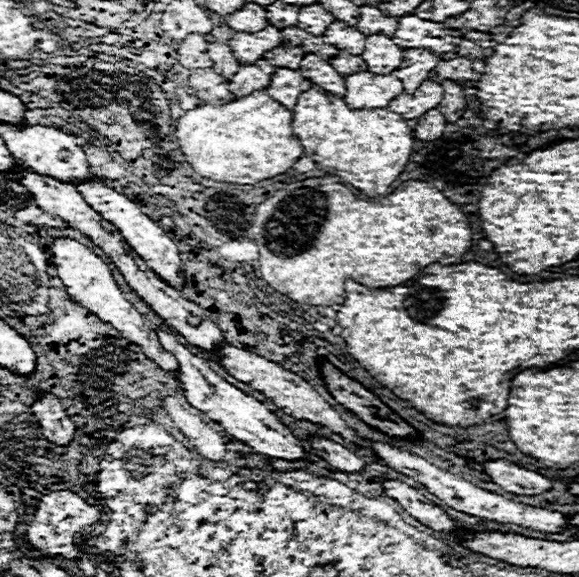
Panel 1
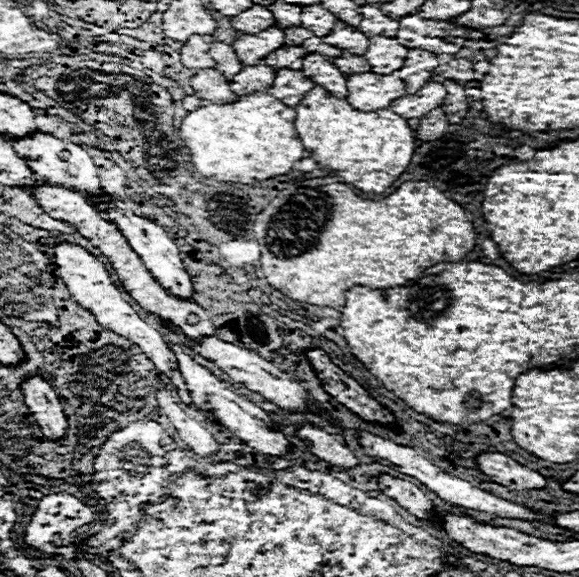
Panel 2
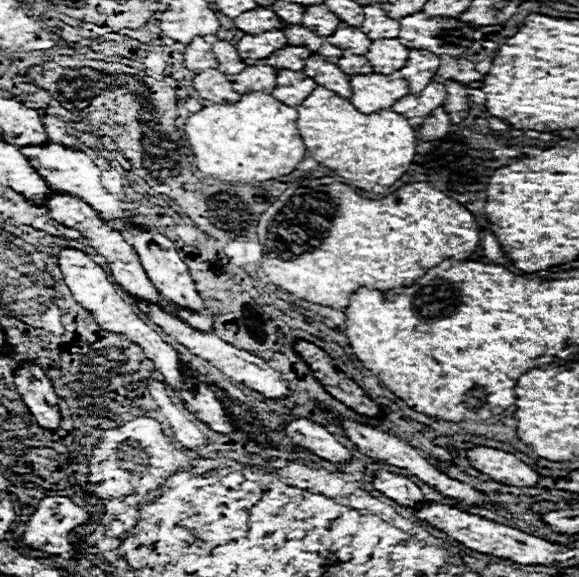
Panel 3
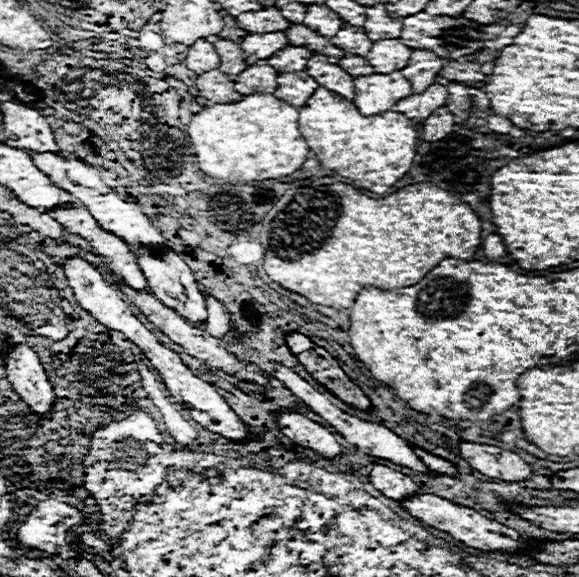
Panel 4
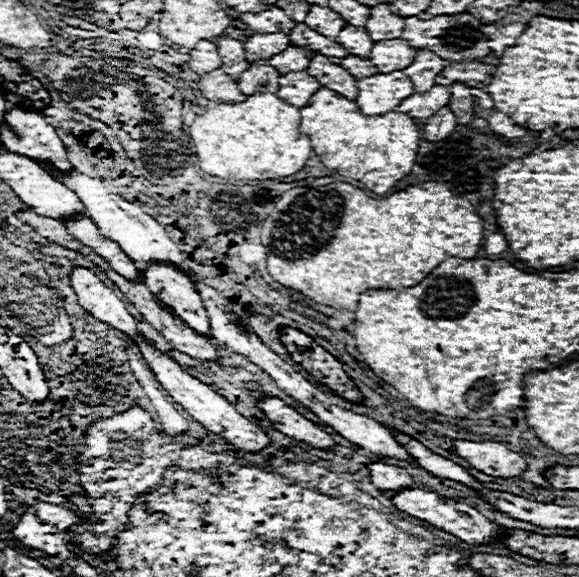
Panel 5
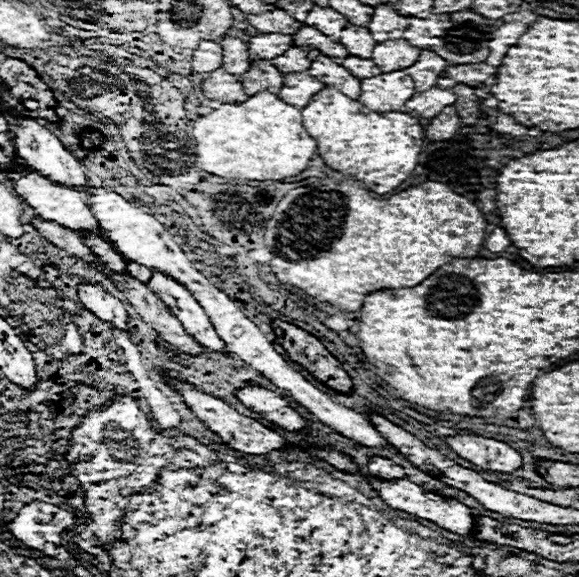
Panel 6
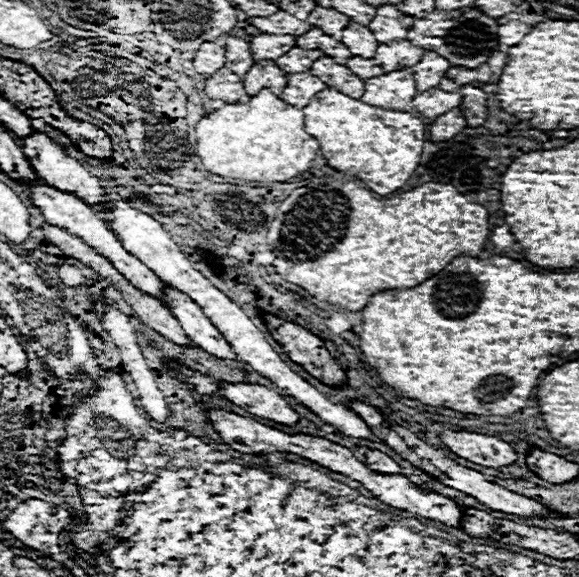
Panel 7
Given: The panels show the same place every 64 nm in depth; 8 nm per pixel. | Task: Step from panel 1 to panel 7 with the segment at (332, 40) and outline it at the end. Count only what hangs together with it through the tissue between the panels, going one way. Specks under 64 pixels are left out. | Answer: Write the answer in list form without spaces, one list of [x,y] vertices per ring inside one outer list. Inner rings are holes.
[[[350,22],[344,28],[342,42],[348,46],[348,50],[354,56],[362,56],[362,58],[374,58],[376,46],[378,46],[378,42],[376,42],[374,34],[370,32],[370,28],[368,26],[354,24],[354,22]]]

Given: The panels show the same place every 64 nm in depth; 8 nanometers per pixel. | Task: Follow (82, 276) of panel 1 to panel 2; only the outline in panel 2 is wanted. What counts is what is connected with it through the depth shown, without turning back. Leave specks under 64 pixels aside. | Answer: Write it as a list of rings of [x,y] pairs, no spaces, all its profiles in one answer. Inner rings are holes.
[[[60,242],[54,246],[54,262],[56,262],[56,270],[58,270],[58,276],[64,280],[64,284],[68,286],[68,292],[72,296],[72,300],[76,300],[78,304],[82,304],[82,308],[88,308],[96,320],[104,326],[104,328],[110,328],[112,332],[118,332],[120,336],[128,338],[130,342],[138,344],[142,348],[142,352],[154,362],[154,366],[166,374],[178,388],[178,394],[182,398],[182,402],[190,404],[190,396],[188,396],[188,390],[186,390],[186,384],[182,380],[182,374],[178,370],[178,362],[176,362],[176,356],[174,352],[168,348],[168,344],[162,340],[162,334],[156,332],[150,324],[146,324],[138,314],[136,310],[122,298],[122,292],[118,290],[118,286],[110,280],[110,274],[108,270],[104,268],[104,264],[94,256],[90,254],[88,250],[84,250],[82,246],[78,244],[72,244],[72,242]]]

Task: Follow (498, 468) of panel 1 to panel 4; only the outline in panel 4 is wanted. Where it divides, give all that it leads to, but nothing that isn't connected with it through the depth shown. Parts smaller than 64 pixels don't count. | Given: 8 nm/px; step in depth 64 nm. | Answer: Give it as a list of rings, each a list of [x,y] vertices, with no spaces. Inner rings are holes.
[[[462,442],[460,454],[474,470],[496,480],[524,482],[532,476],[532,468],[510,450],[502,450],[488,444]]]

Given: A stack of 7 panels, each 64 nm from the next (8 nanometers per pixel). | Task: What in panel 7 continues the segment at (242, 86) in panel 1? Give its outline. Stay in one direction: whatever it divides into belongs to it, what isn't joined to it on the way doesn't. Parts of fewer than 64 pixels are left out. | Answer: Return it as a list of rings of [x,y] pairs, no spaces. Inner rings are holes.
[[[272,60],[256,62],[242,80],[248,96],[254,96],[254,92],[260,92],[262,88],[268,88],[280,96],[282,88],[286,86],[286,74]]]

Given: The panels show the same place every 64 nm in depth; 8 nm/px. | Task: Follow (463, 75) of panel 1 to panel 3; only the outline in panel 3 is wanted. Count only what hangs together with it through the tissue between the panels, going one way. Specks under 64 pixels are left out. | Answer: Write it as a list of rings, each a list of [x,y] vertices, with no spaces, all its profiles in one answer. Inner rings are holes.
[[[454,60],[450,64],[444,64],[436,70],[436,80],[458,80],[460,84],[478,82],[484,78],[484,74],[476,72],[474,64],[470,60]]]

